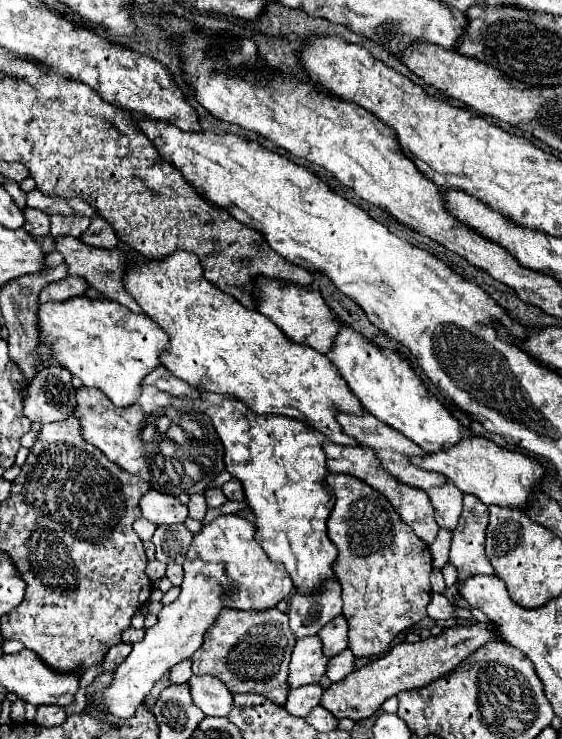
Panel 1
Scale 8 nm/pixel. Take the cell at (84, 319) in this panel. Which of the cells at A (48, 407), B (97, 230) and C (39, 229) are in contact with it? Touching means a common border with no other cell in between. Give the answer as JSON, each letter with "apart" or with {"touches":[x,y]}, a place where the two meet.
{"A":{"touches":[63,367]},"B":"apart","C":"apart"}

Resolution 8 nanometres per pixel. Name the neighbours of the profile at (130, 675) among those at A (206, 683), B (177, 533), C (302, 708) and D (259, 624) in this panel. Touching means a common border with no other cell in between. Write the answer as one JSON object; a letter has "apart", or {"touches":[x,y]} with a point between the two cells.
{"A":"apart","B":{"touches":[187,549]},"C":"apart","D":{"touches":[217,618]}}

